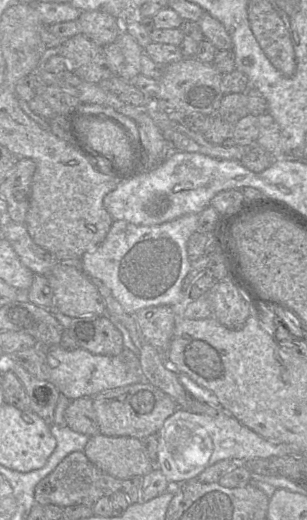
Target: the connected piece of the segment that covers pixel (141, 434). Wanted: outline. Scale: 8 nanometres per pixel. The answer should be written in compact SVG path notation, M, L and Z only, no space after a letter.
M136 383L108 390L92 399L99 433L108 437L129 436L143 440L149 435L159 433L165 420L178 409L169 395L150 383Z

